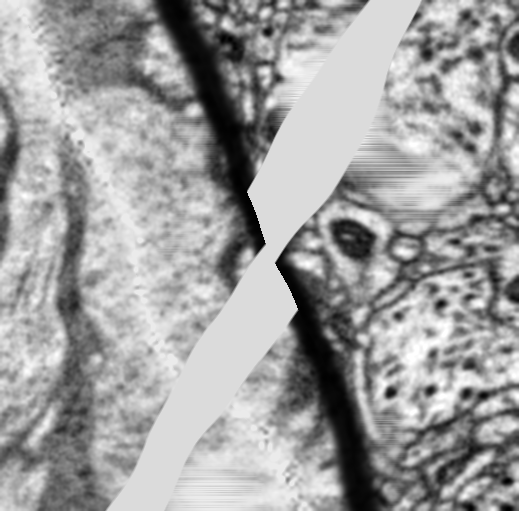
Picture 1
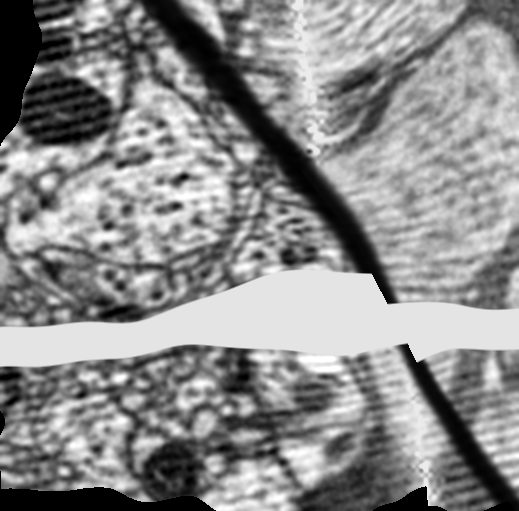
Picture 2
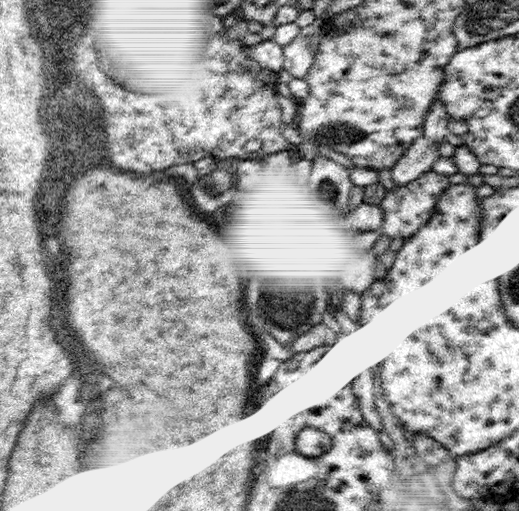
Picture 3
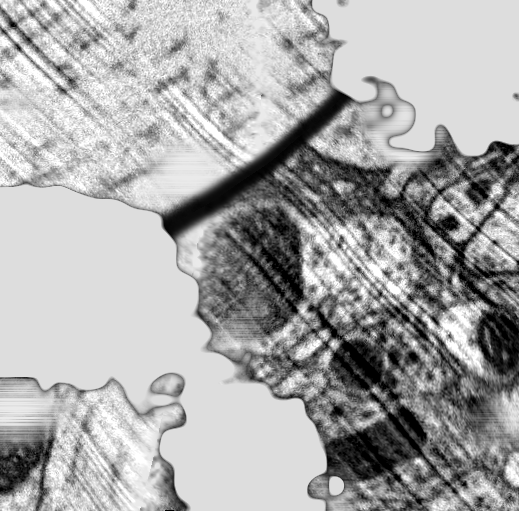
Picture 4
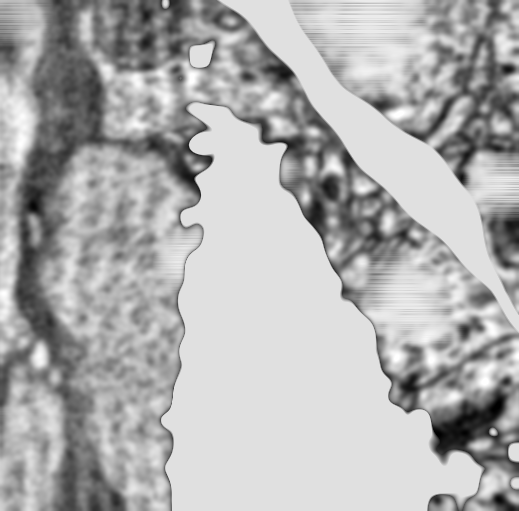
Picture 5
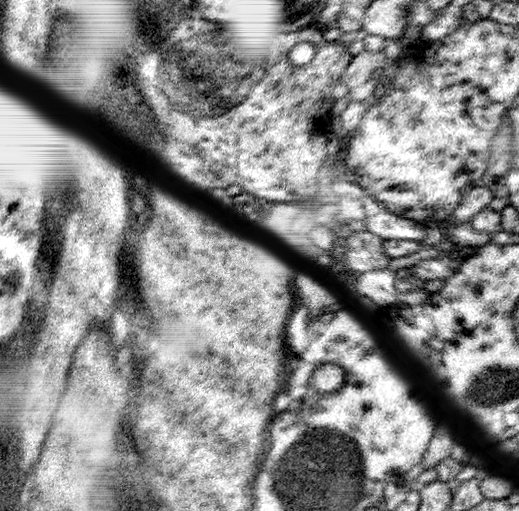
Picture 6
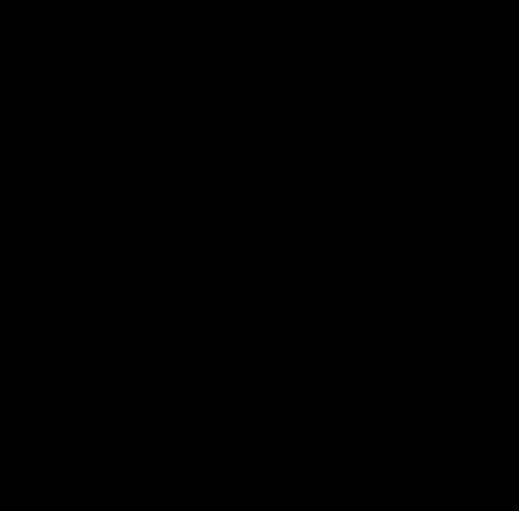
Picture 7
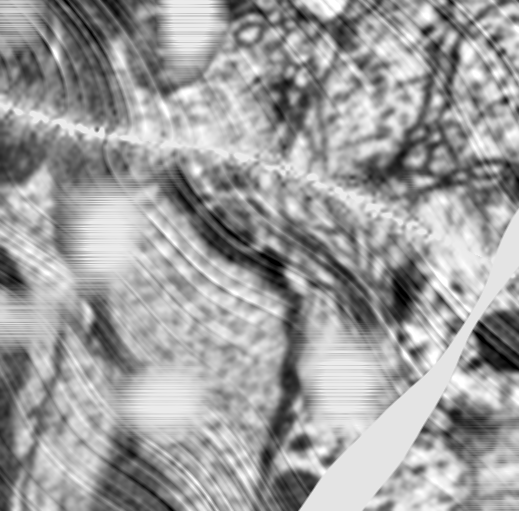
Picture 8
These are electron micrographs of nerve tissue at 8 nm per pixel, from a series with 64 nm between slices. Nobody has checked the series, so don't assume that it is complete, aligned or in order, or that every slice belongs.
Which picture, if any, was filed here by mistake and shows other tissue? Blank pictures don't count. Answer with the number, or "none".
4

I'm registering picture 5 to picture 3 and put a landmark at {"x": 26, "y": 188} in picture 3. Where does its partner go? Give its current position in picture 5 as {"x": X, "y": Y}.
{"x": 14, "y": 159}

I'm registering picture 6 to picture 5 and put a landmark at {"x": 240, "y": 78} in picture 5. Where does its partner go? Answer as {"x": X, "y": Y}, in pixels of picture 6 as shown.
{"x": 290, "y": 129}

